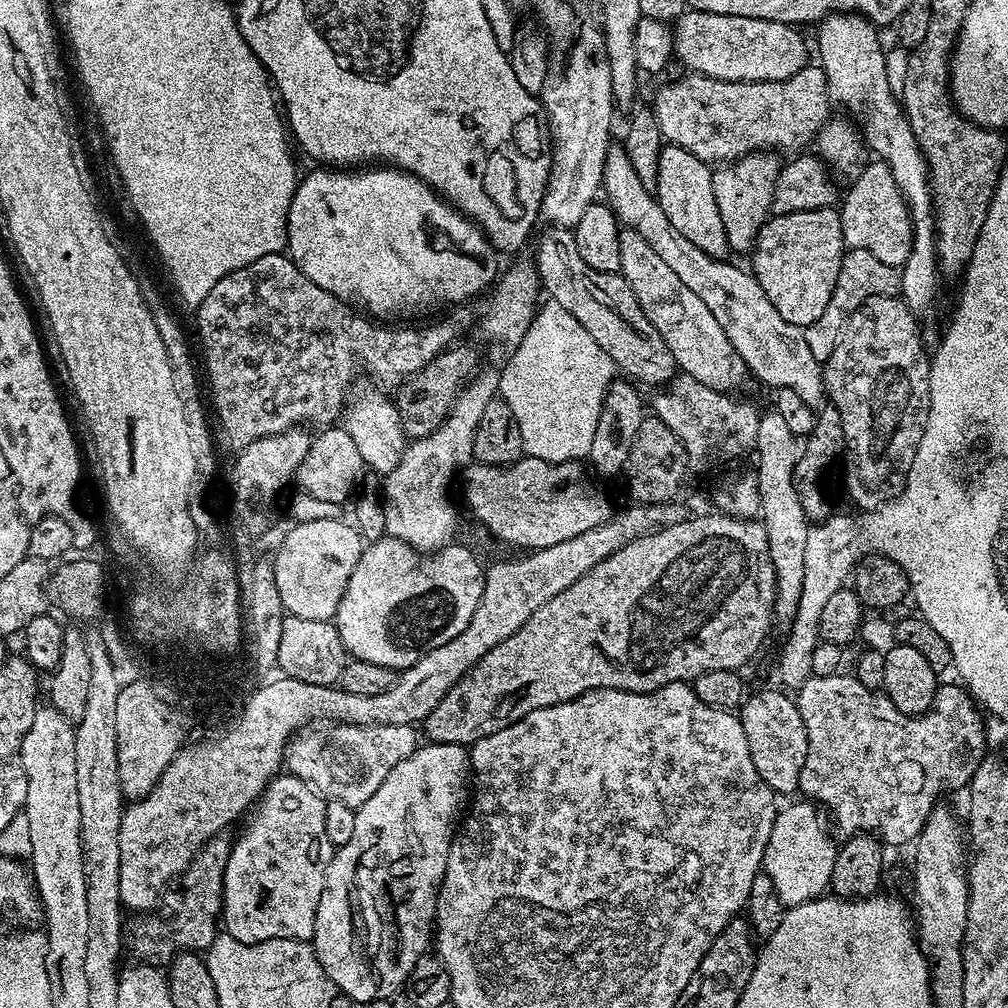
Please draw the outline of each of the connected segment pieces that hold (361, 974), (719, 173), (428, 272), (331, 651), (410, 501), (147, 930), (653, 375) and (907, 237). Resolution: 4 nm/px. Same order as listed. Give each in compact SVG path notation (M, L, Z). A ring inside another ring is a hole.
M428 742L425 745L425 748L424 745L417 747L416 751L411 752L405 760L398 762L398 766L394 766L394 770L390 770L390 774L386 774L386 782L382 782L382 786L378 786L378 790L374 790L374 795L366 798L366 802L362 802L362 806L356 809L354 834L351 836L350 842L346 842L346 846L333 851L332 861L328 863L326 870L326 882L322 890L322 898L318 902L318 914L314 918L314 934L310 943L316 952L322 970L326 970L326 974L332 979L334 986L343 995L354 998L358 1002L388 1000L395 997L403 989L410 970L414 970L414 962L418 962L418 958L429 951L430 941L434 936L436 899L440 893L442 878L446 874L446 862L448 861L448 851L452 845L454 825L470 796L470 752L462 744Z
M768 150L750 152L739 160L727 166L717 167L713 171L714 198L718 198L718 214L722 214L722 226L726 226L728 247L733 253L748 254L756 247L756 236L772 212L774 186L778 182L782 167L782 160L779 158L781 159L779 155Z
M331 166L313 167L313 172L308 177L301 179L296 185L296 192L292 195L290 210L288 211L288 242L287 255L314 282L314 286L322 286L330 294L334 294L344 304L349 304L361 314L367 314L376 322L412 322L415 316L424 316L435 308L444 308L447 304L460 304L471 296L476 296L480 291L491 289L494 277L497 275L496 259L498 253L488 241L482 229L453 208L447 200L437 196L436 191L429 184L419 180L410 172L402 172L399 168L391 166L368 166L363 170L337 170Z
M285 615L282 634L278 638L275 667L281 668L284 671L281 673L287 679L318 686L332 686L339 681L349 659L349 654L342 646L342 638L332 620Z
M477 371L461 387L459 396L448 411L448 417L430 434L412 440L404 449L401 461L383 477L382 501L387 535L407 544L420 554L438 552L453 543L456 512L448 501L448 487L465 466L473 463L472 443L482 413L500 391L499 371Z
M228 834L216 836L188 863L184 875L178 880L180 889L167 893L168 913L165 916L140 914L135 917L132 928L130 924L127 929L123 947L132 951L137 961L164 966L178 952L207 950L214 942L218 935L218 921L222 916L224 875L226 862L232 853L232 841L233 837Z
M548 226L543 230L545 232L536 244L534 263L543 291L552 295L549 296L551 303L574 314L574 318L586 326L590 338L610 354L625 377L641 385L667 384L677 375L676 359L674 354L670 354L670 346L666 346L662 334L658 334L650 318L646 318L642 306L638 306L638 298L634 296L634 290L630 290L630 282L626 282L619 272L603 272L586 266L578 254L575 231L559 226Z
M876 158L865 163L864 168L851 181L848 193L843 193L838 211L842 222L842 238L848 248L870 250L874 258L886 262L886 266L903 269L912 249L912 215L908 201L901 192L895 174L883 160Z

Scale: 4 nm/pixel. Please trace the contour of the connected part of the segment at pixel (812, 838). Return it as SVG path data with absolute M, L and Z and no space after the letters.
M800 798L797 804L788 804L777 811L770 838L766 842L762 870L774 884L776 896L786 906L819 900L829 891L834 870L837 841L832 841L820 825L817 805Z

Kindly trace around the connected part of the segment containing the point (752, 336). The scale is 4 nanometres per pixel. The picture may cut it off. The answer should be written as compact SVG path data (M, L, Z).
M609 147L608 157L604 162L603 195L606 203L616 215L617 221L624 228L632 228L654 249L674 274L688 289L698 294L710 314L714 314L718 326L722 326L722 334L730 338L730 346L738 350L742 362L746 362L749 373L756 376L772 390L785 388L796 391L802 402L813 406L825 399L824 374L821 361L810 354L810 346L806 346L806 338L802 329L786 322L778 310L774 310L774 302L766 298L766 290L752 275L751 271L739 268L736 264L728 264L727 259L715 260L710 254L698 250L694 242L689 242L683 234L678 234L674 226L670 226L670 218L662 210L653 191L642 186L642 180L630 166L630 158L623 147Z

